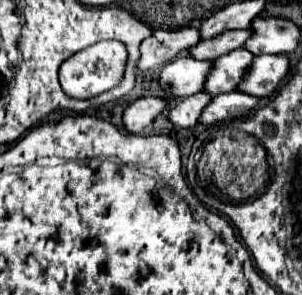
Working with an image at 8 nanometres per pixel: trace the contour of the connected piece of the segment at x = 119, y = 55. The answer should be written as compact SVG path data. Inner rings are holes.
M104 40L64 60L60 66L60 84L68 96L78 98L78 100L88 100L106 90L116 88L120 84L120 78L124 78L126 62L128 62L126 46L118 40Z

